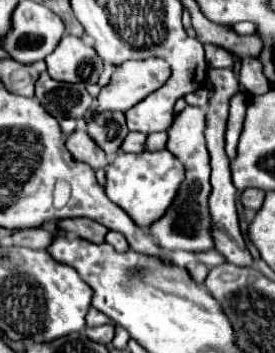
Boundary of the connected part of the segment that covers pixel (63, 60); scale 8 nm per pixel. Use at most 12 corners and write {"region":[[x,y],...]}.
{"region":[[73,35],[47,55],[47,73],[65,83],[97,83],[99,55]]}

